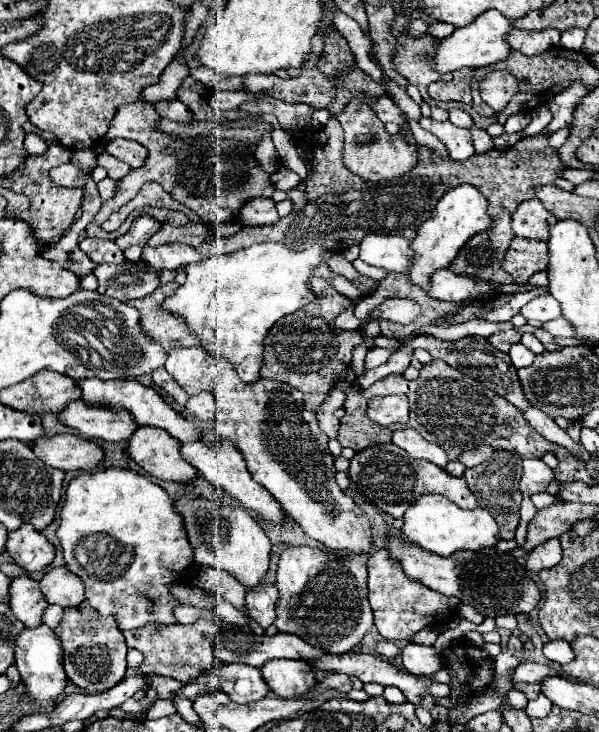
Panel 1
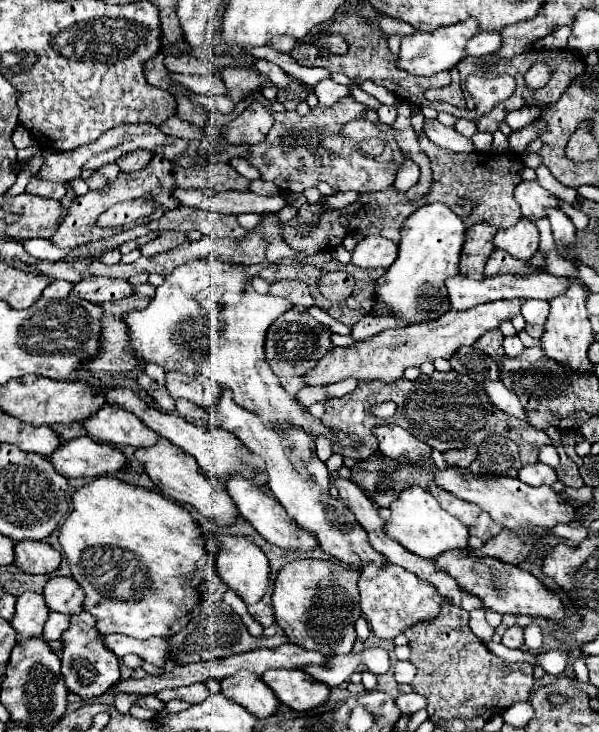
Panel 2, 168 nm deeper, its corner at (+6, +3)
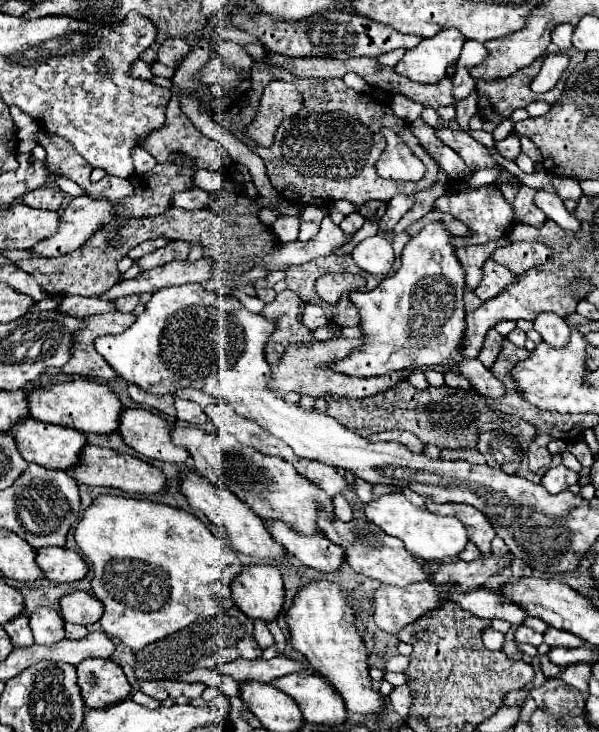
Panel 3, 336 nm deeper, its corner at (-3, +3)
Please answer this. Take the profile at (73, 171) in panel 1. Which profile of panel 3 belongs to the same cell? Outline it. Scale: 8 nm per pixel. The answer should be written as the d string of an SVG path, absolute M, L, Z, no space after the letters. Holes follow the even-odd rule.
M38 188L34 192L24 194L24 204L32 208L44 208L44 210L60 210L64 202L64 194L60 188Z

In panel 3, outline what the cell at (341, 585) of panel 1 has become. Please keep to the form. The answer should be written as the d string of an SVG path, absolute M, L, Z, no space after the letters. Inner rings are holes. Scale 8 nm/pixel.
M310 580L304 584L286 612L286 624L290 628L292 646L314 670L318 670L318 674L328 678L328 682L342 694L350 712L378 714L384 710L382 696L372 688L368 676L368 654L362 636L354 626L354 612L350 610L350 602L346 602L346 594L338 590L338 584L328 580Z

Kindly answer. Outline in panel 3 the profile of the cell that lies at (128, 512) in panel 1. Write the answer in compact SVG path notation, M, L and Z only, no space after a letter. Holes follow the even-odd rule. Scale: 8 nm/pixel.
M104 494L86 508L74 530L74 538L94 572L90 582L92 594L104 604L104 614L100 618L102 630L130 646L136 654L150 642L162 640L200 618L214 616L220 606L234 606L230 584L236 574L242 572L242 562L236 552L216 538L198 516L182 508L144 498Z

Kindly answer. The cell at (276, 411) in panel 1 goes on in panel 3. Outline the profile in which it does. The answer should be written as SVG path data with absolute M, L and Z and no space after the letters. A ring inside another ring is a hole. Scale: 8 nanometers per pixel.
M324 510L318 516L318 528L324 532L324 536L328 540L332 540L334 544L342 546L342 550L346 552L346 564L350 564L352 570L374 578L378 582L386 582L386 584L394 584L394 586L408 586L412 582L420 582L426 580L426 572L422 570L422 558L406 552L406 548L402 546L402 542L394 536L388 536L386 532L378 530L378 526L374 526L372 522L364 520L364 518L352 518L350 522L342 522L340 518L330 518Z

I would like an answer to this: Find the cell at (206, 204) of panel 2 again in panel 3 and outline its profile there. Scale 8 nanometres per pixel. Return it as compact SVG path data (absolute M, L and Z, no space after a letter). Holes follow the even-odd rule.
M192 188L192 190L184 190L174 194L172 198L172 206L184 208L184 210L202 210L210 204L210 192L200 190L200 188Z

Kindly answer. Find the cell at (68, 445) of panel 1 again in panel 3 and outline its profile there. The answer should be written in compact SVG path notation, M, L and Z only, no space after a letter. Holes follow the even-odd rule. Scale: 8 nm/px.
M86 444L82 448L78 462L70 468L68 474L80 484L112 486L112 488L120 488L130 494L138 494L138 492L140 494L156 494L156 492L162 492L166 486L166 478L164 478L162 470L158 470L156 466L152 466L132 454L120 454L112 448L102 448L102 446L92 446L92 444Z

